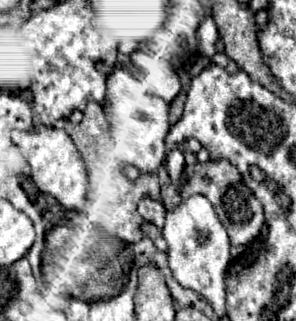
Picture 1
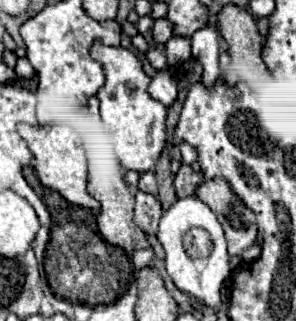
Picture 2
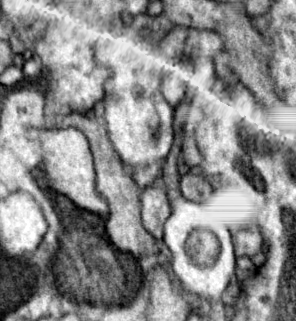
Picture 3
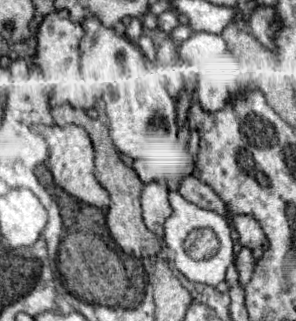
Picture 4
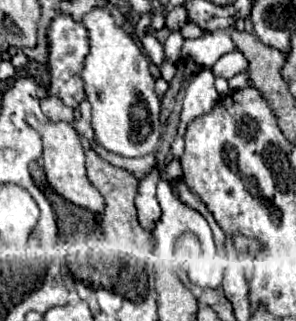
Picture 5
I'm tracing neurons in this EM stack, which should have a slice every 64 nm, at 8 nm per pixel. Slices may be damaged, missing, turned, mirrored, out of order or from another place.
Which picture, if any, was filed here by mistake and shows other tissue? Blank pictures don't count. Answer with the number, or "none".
none

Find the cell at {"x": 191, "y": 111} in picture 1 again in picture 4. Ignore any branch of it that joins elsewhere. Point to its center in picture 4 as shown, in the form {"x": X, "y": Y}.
{"x": 264, "y": 167}

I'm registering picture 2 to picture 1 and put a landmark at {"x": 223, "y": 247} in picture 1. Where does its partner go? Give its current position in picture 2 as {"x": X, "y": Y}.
{"x": 220, "y": 253}

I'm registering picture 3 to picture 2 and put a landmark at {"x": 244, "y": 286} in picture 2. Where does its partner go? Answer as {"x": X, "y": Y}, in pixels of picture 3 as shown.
{"x": 251, "y": 289}

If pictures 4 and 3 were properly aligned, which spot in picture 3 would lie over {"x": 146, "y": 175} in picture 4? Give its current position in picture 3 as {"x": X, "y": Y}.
{"x": 146, "y": 178}

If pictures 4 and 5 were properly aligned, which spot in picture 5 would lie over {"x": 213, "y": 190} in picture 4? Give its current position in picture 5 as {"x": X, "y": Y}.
{"x": 200, "y": 187}

